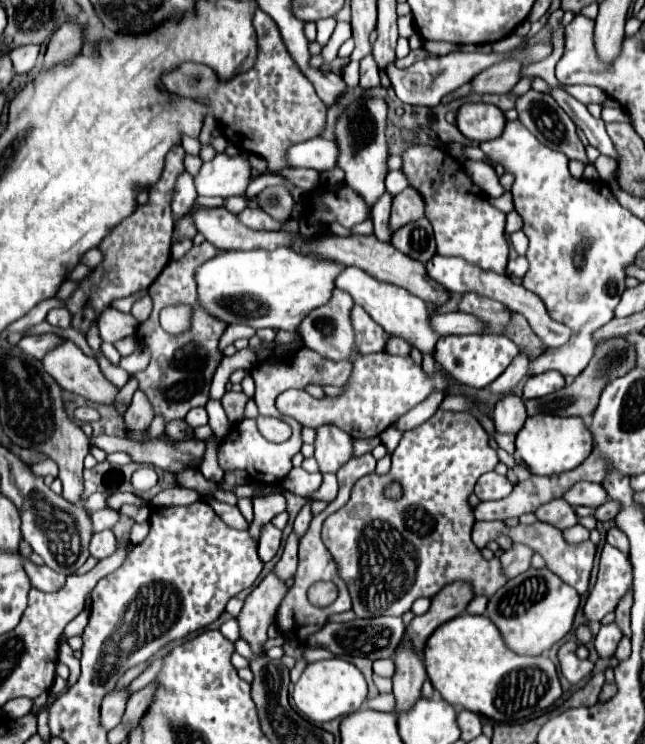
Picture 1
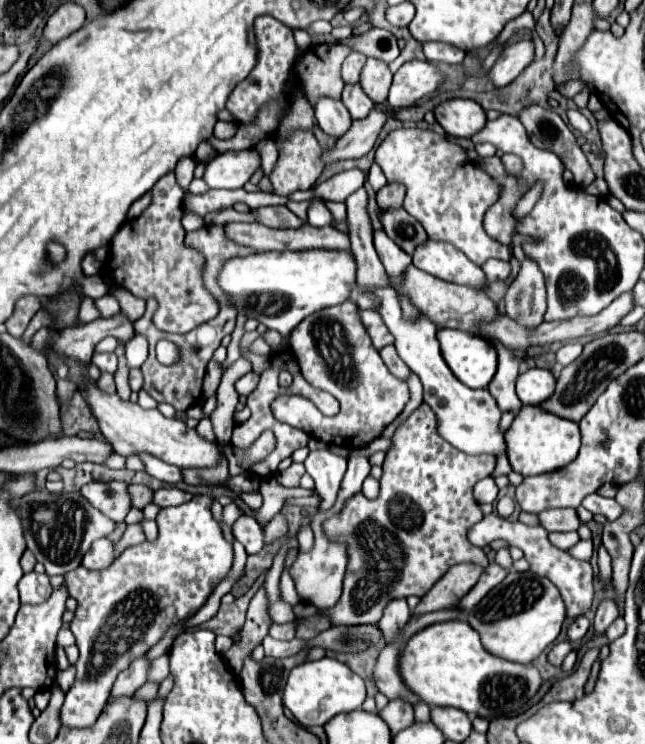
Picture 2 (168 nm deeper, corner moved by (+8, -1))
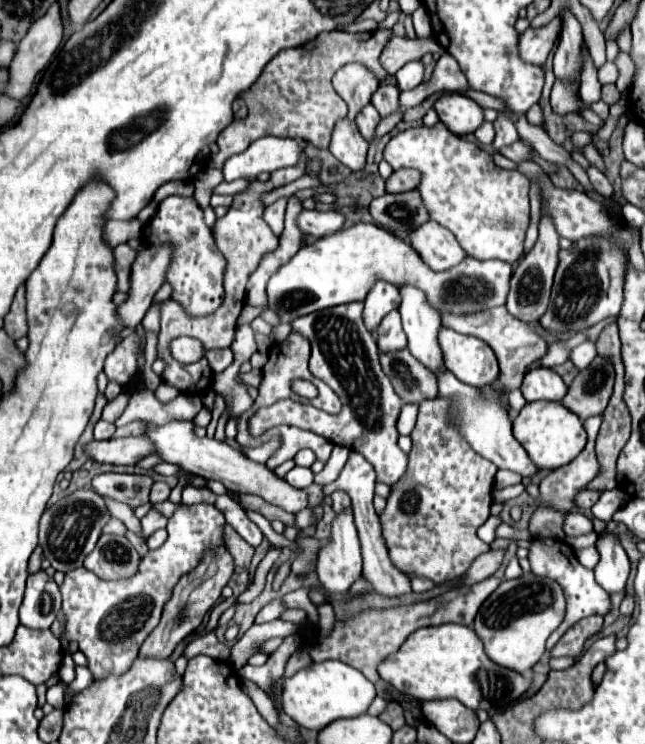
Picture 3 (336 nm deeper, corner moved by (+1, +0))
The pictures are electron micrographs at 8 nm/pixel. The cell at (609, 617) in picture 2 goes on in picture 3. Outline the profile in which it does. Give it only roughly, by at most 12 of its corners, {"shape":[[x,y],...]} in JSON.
{"shape":[[615,535],[597,539],[597,583],[623,593],[629,557]]}

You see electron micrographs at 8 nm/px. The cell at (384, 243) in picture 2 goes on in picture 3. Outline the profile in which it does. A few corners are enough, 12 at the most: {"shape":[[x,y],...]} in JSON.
{"shape":[[401,287],[399,313],[409,351],[437,371],[441,313],[423,291]]}

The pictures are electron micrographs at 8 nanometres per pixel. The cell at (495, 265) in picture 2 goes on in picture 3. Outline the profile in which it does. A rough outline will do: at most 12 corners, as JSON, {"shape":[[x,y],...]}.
{"shape":[[373,223],[303,245],[267,283],[281,323],[373,283],[419,287],[441,313],[505,303],[511,265],[435,273]]}

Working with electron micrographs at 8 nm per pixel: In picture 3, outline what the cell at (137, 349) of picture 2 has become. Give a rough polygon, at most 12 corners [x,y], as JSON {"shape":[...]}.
{"shape":[[151,305],[143,331],[159,333],[159,305]]}

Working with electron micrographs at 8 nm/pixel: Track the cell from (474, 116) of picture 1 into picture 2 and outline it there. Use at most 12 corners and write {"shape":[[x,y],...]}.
{"shape":[[474,100],[440,102],[436,122],[454,138],[470,138],[486,124]]}

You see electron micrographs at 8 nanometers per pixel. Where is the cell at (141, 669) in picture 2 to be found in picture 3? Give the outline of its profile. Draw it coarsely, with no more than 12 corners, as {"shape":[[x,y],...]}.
{"shape":[[227,547],[181,577],[139,657],[167,659],[217,603]]}

